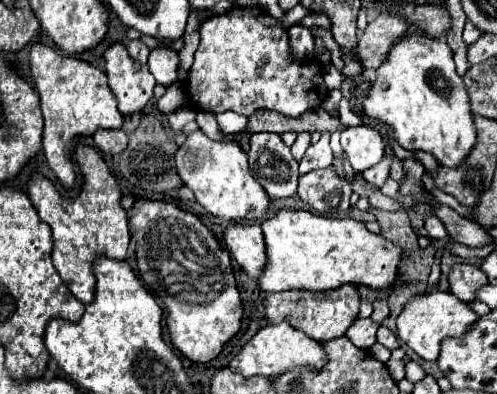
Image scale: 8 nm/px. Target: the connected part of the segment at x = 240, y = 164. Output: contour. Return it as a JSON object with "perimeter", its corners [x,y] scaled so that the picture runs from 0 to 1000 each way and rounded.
{"perimeter":[[[390,330],[370,350],[370,365],[354,381],[350,411],[366,462],[390,487],[394,513],[406,518],[423,543],[459,563],[475,563],[511,558],[535,538],[543,503],[503,442],[499,401],[483,365],[467,355],[431,360],[406,330]]]}

